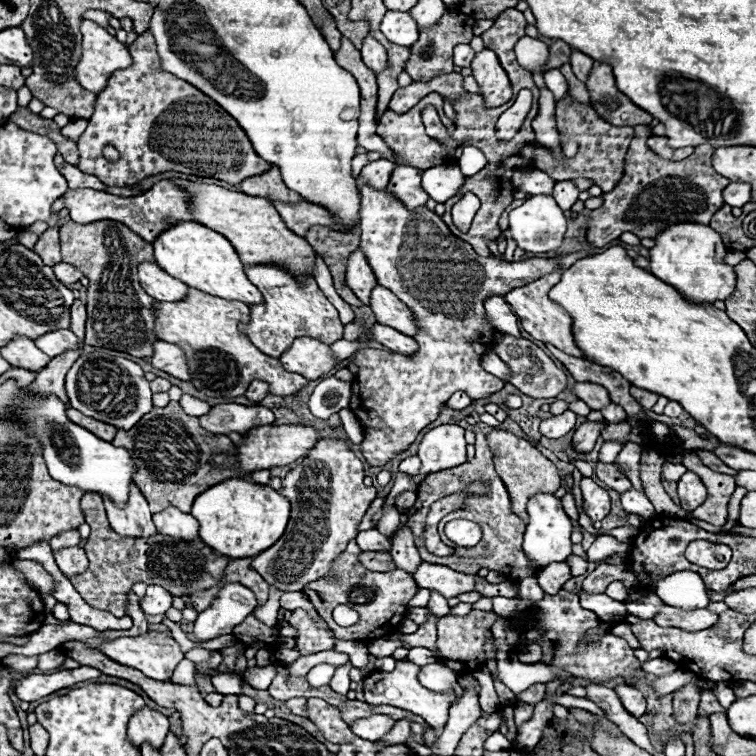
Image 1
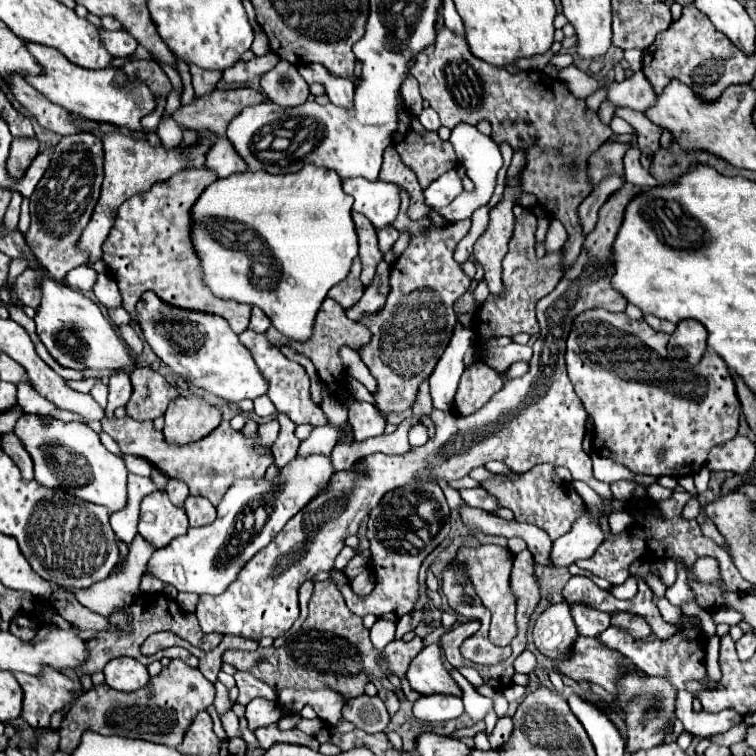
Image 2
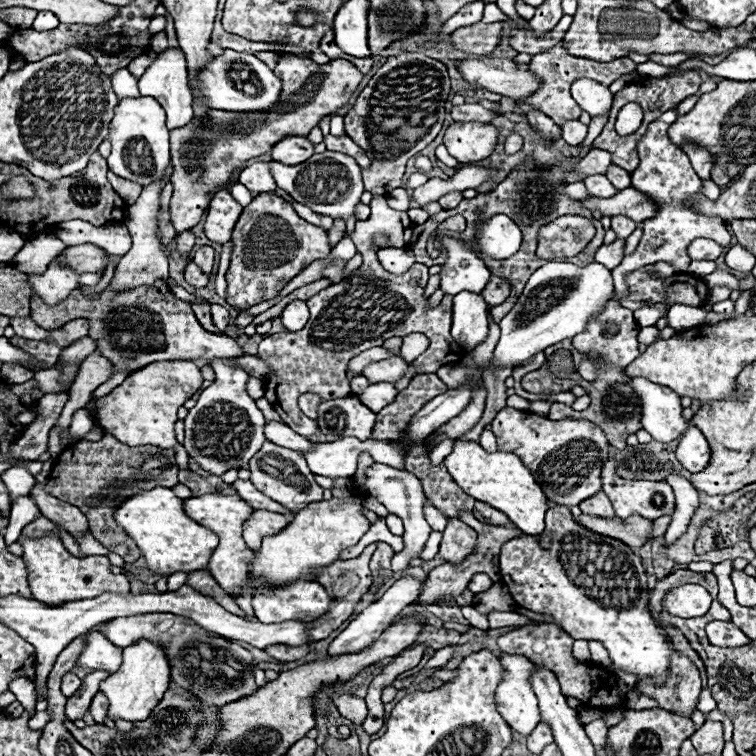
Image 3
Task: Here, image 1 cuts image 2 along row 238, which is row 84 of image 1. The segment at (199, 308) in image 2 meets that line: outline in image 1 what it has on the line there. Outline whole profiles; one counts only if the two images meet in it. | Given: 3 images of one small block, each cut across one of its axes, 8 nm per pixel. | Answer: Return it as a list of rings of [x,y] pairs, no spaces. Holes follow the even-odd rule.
[[[150,32],[140,34],[134,40],[134,44],[128,46],[128,50],[132,54],[132,66],[128,66],[126,70],[118,70],[110,76],[106,90],[102,90],[102,94],[98,94],[98,98],[96,98],[94,114],[88,120],[88,128],[84,130],[84,134],[78,140],[78,150],[80,150],[78,168],[82,172],[98,176],[106,186],[120,186],[122,188],[122,186],[134,186],[148,176],[156,176],[156,174],[170,172],[170,170],[182,172],[182,174],[192,174],[192,176],[202,176],[202,178],[218,178],[228,184],[240,184],[244,178],[250,178],[250,176],[270,170],[272,164],[262,160],[252,150],[248,136],[238,126],[238,122],[234,122],[234,118],[230,118],[230,114],[226,114],[212,98],[202,94],[192,84],[178,80],[170,72],[162,70],[162,62],[158,58],[158,52],[154,46],[154,36]],[[162,124],[166,124],[166,126],[192,126],[192,128],[194,126],[220,128],[222,132],[232,130],[236,134],[236,138],[190,138],[190,130],[188,130],[188,134],[152,134],[156,130],[156,126],[162,126]],[[104,146],[114,146],[120,152],[120,158],[116,162],[104,158]]]

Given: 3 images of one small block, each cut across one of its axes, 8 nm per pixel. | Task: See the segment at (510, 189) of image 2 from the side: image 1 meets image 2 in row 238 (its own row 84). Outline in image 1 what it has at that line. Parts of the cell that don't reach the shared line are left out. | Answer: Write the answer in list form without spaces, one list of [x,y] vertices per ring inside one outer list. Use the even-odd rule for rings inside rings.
[[[492,50],[478,52],[474,56],[472,70],[474,70],[474,78],[480,86],[480,94],[488,108],[498,108],[512,98],[512,88],[510,88],[508,76]]]

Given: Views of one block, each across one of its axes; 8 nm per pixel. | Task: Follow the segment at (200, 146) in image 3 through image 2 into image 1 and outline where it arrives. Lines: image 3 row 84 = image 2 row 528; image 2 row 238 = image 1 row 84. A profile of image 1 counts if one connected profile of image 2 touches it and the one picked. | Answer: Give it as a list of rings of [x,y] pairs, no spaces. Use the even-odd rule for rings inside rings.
[[[594,64],[588,74],[586,88],[590,94],[590,104],[598,112],[598,116],[614,126],[638,126],[650,124],[654,118],[630,102],[622,92],[618,92],[612,76],[612,68],[608,64]]]

